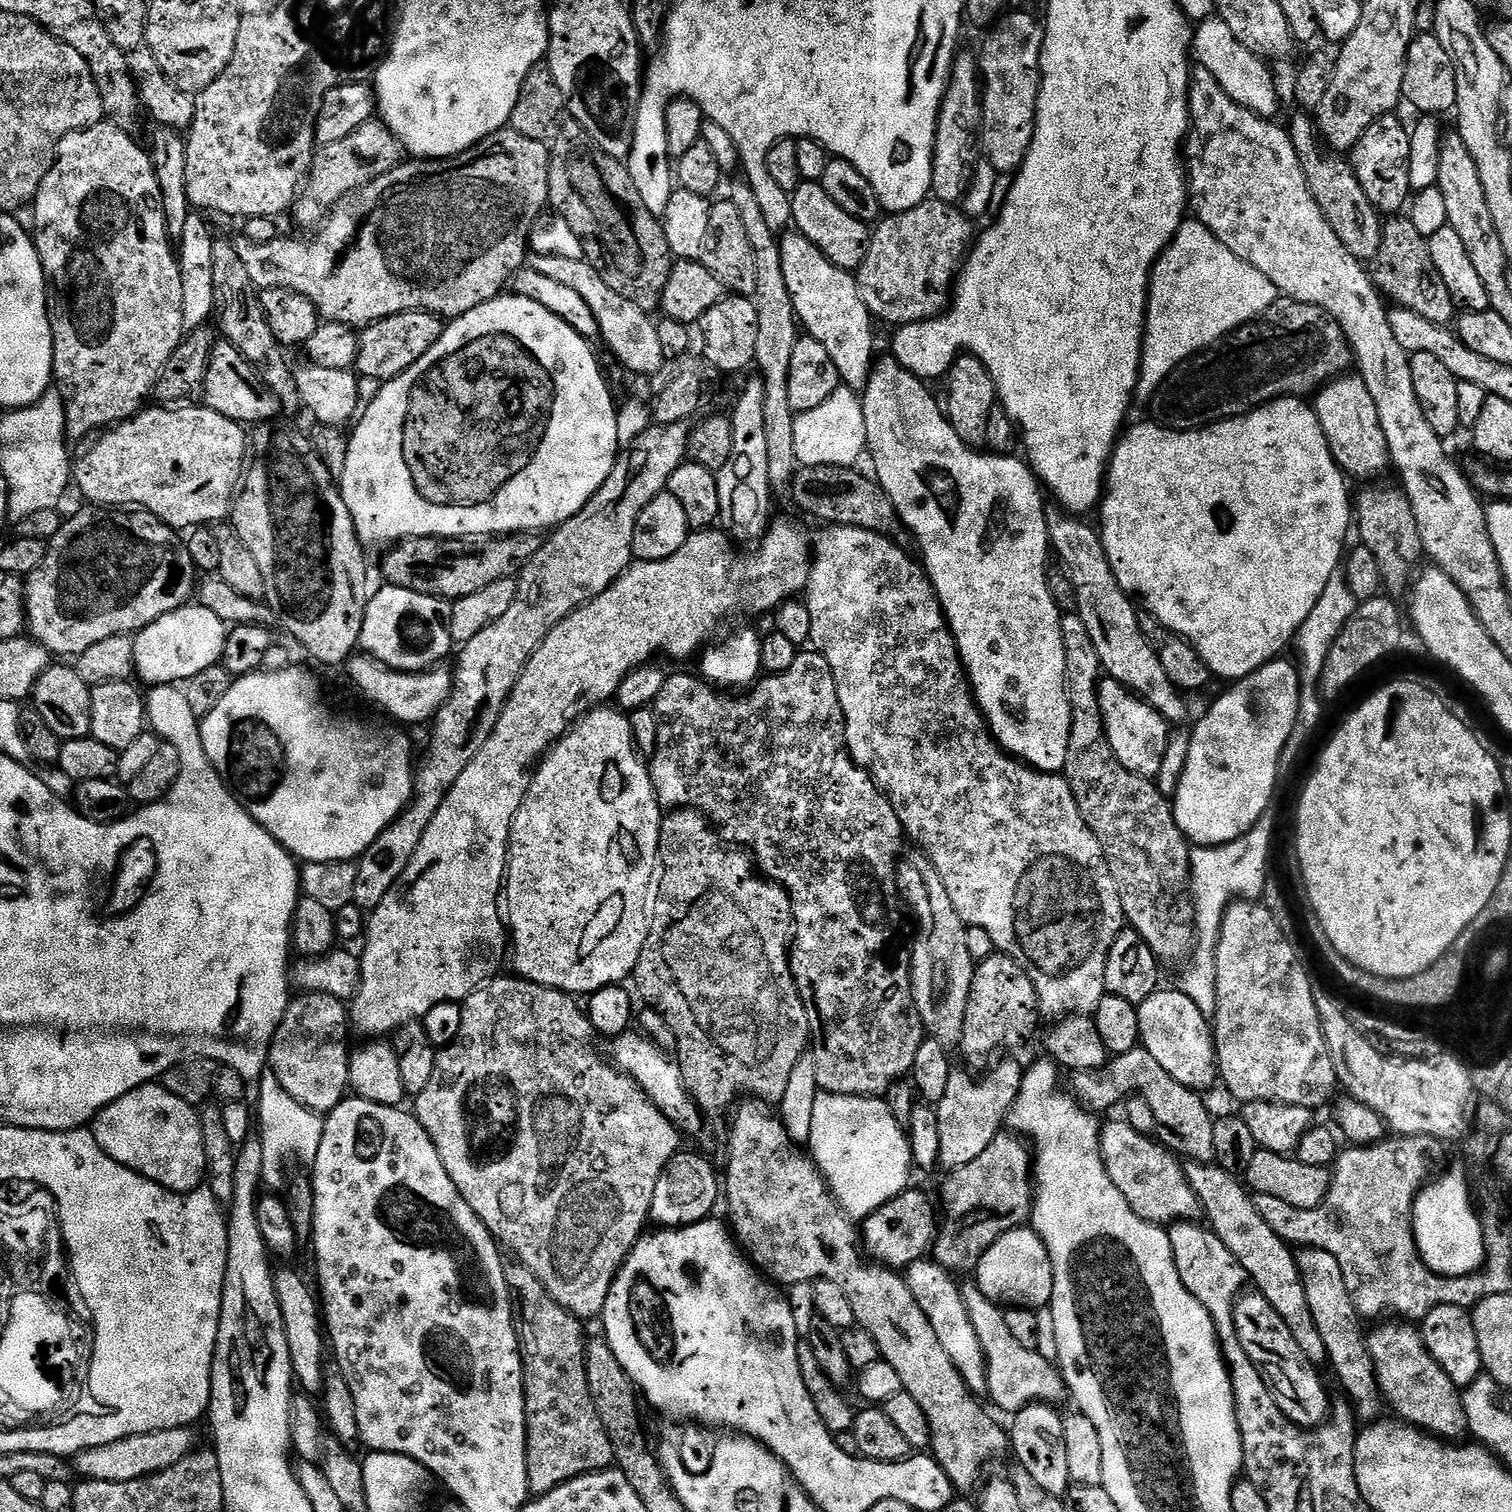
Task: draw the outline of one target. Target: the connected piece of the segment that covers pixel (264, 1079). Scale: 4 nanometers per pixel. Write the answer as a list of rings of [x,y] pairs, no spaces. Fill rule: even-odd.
[[[265,1074],[258,1081],[260,1087],[260,1112],[264,1115],[264,1174],[269,1189],[276,1190],[284,1180],[284,1163],[297,1156],[300,1160],[311,1162],[316,1159],[318,1146],[322,1146],[322,1134],[324,1133],[324,1116],[319,1112],[311,1112],[306,1106],[294,1102],[286,1090],[271,1074]]]

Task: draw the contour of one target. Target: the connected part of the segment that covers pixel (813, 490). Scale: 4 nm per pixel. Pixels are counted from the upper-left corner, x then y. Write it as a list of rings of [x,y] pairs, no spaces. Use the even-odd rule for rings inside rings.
[[[832,465],[801,467],[793,479],[790,500],[802,511],[824,520],[820,522],[825,525],[845,524],[862,530],[880,532],[897,542],[903,541],[906,529],[886,490],[882,490],[882,486],[876,483],[871,475],[863,476],[858,471],[855,467],[835,468]]]

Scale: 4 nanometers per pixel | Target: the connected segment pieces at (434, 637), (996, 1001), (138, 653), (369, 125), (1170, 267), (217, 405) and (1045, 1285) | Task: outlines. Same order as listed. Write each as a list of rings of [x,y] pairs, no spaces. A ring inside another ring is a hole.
[[[393,584],[383,587],[371,593],[362,622],[360,648],[387,668],[423,670],[443,661],[440,659],[454,648],[448,633],[449,601]]]
[[[993,954],[990,958],[979,961],[972,973],[970,998],[966,1002],[966,1022],[962,1026],[962,1038],[959,1051],[964,1051],[968,1060],[984,1060],[991,1052],[999,1048],[1016,1048],[1023,1040],[1028,1040],[1036,1032],[1036,1023],[1042,1020],[1040,1015],[1040,1000],[1034,990],[1034,982],[1030,982],[1028,972],[1014,962],[1014,958],[1003,954]]]
[[[198,602],[167,612],[162,618],[150,622],[134,636],[135,675],[141,676],[148,686],[179,685],[194,678],[210,666],[221,663],[228,637],[228,628],[214,610],[206,610]]]
[[[376,118],[358,126],[354,134],[346,134],[346,138],[341,138],[338,142],[323,145],[312,157],[312,171],[302,189],[302,194],[296,198],[294,213],[296,212],[297,222],[319,225],[346,193],[378,179],[384,172],[395,168],[401,160],[402,149],[396,135]]]
[[[1186,218],[1180,224],[1180,229],[1176,231],[1176,236],[1168,243],[1168,249],[1156,259],[1156,265],[1153,266],[1150,279],[1148,281],[1148,312],[1144,316],[1144,349],[1142,350],[1142,358],[1140,359],[1140,377],[1136,383],[1135,399],[1144,402],[1151,401],[1153,394],[1162,386],[1162,382],[1166,382],[1166,378],[1179,366],[1184,360],[1191,360],[1198,352],[1203,352],[1205,348],[1211,346],[1224,339],[1225,336],[1236,331],[1237,328],[1244,324],[1252,324],[1259,320],[1260,315],[1278,299],[1278,293],[1274,282],[1270,282],[1270,278],[1266,278],[1266,274],[1262,274],[1262,270],[1254,270],[1254,266],[1250,266],[1250,262],[1242,262],[1242,258],[1238,258],[1238,254],[1226,250],[1226,246],[1222,246],[1222,242],[1218,242],[1218,238],[1214,238],[1214,234],[1201,220],[1195,218]]]
[[[223,338],[217,339],[210,354],[202,404],[203,407],[213,408],[218,414],[236,421],[241,426],[275,421],[279,417],[276,415],[281,415],[282,412],[274,394],[264,385],[264,380],[252,369],[250,362],[246,362],[246,358],[238,350],[234,350],[232,343]]]
[[[1031,1227],[1015,1228],[1004,1232],[990,1250],[980,1259],[974,1273],[974,1283],[986,1294],[986,1298],[1004,1306],[1015,1306],[1033,1310],[1047,1309],[1054,1294],[1054,1270],[1050,1254],[1037,1232]]]

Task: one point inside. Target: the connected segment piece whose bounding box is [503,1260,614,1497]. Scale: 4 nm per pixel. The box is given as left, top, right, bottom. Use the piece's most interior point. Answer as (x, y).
(565, 1439)

